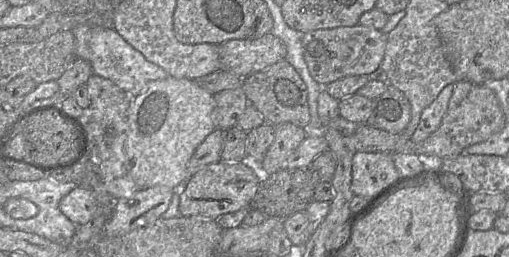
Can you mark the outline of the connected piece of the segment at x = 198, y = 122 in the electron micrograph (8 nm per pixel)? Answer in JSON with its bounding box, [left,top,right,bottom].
[125,75,216,190]

